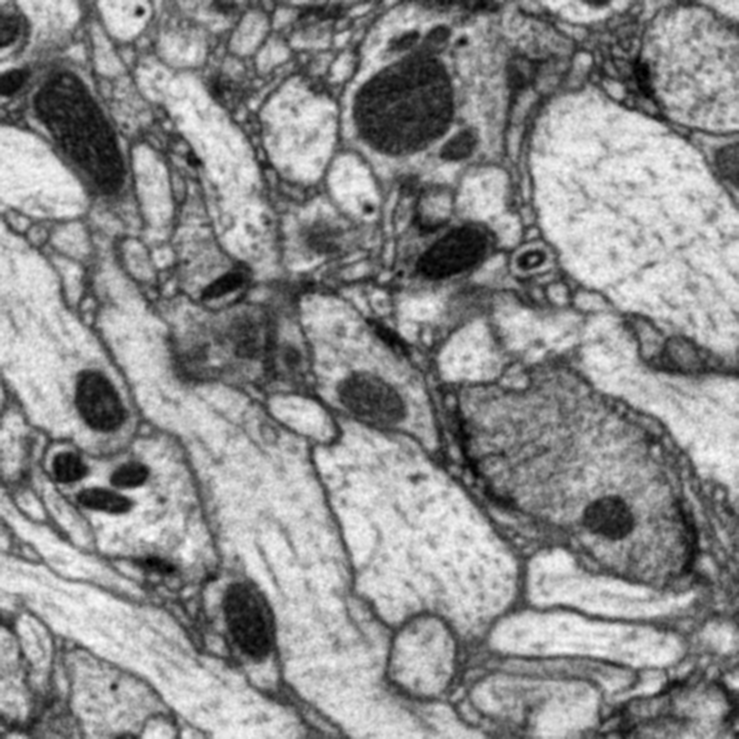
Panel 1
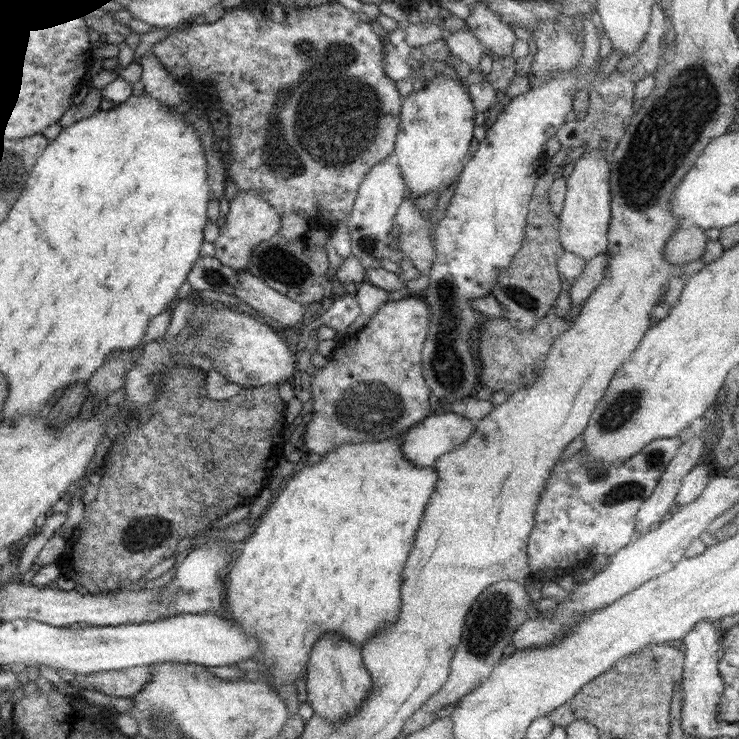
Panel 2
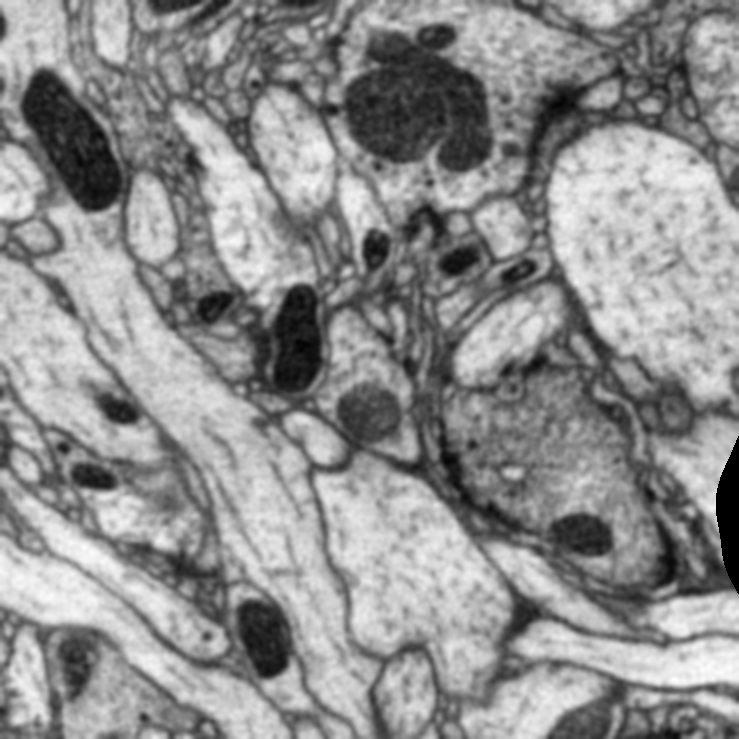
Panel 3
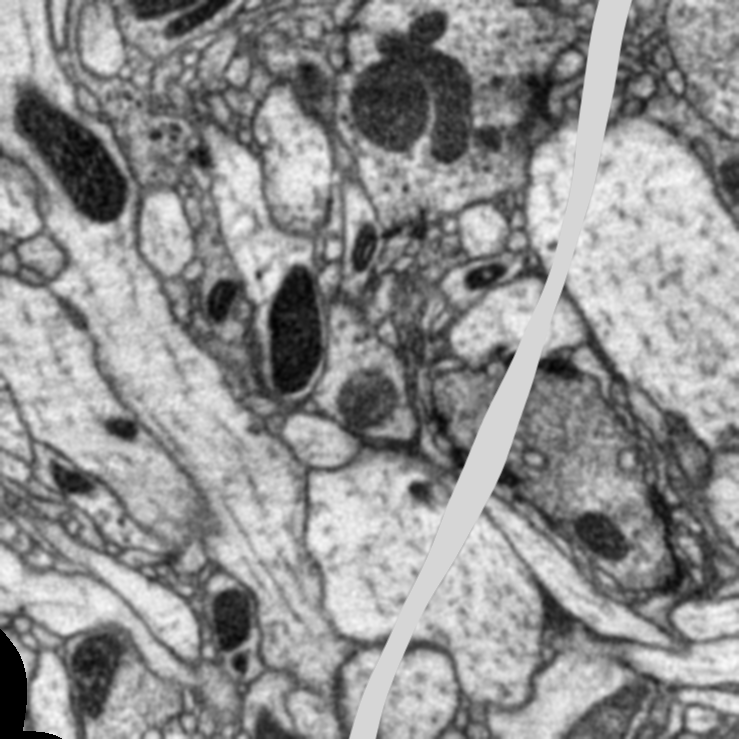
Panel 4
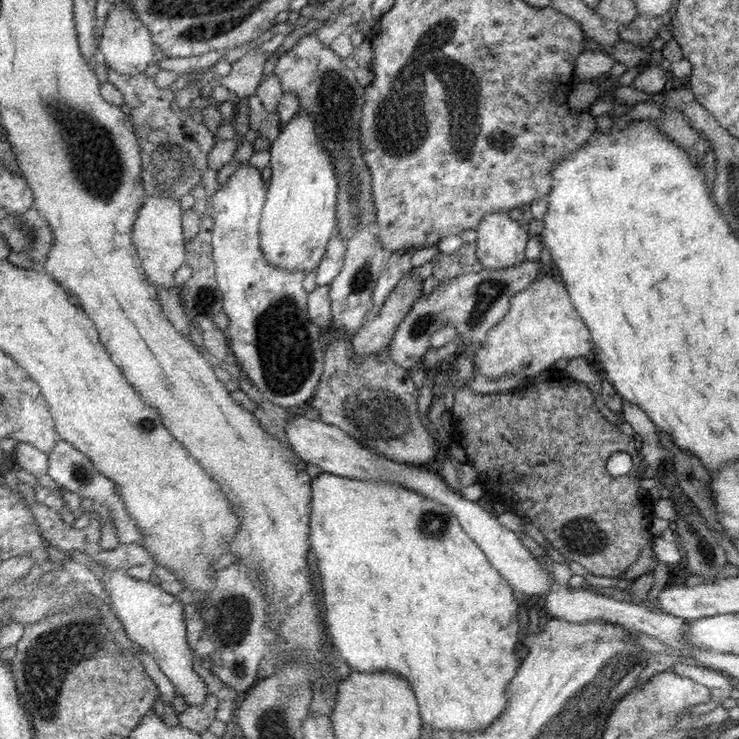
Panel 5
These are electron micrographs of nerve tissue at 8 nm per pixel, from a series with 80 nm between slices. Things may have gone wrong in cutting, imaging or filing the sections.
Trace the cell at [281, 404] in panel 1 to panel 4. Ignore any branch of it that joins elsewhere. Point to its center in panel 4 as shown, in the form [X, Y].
[322, 444]

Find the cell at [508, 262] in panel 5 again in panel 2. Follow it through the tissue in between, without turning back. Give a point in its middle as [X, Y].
[251, 221]

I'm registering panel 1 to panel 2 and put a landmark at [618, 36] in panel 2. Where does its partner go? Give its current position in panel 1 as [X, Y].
[131, 42]

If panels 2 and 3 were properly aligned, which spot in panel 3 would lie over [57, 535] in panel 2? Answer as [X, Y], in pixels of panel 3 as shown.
[677, 531]

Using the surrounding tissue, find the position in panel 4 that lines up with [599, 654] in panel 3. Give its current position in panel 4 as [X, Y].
[618, 654]

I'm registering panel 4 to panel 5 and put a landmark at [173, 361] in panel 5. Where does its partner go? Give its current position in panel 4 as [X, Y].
[176, 364]

